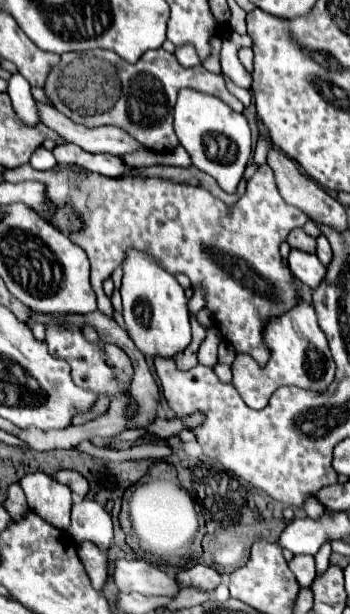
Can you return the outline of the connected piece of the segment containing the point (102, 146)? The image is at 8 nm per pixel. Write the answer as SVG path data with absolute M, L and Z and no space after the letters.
M39 104L39 114L45 126L53 128L61 138L81 146L87 152L107 152L125 156L139 150L147 150L147 146L139 146L135 138L131 138L125 130L119 130L115 126L99 126L99 128L79 126L47 104Z

